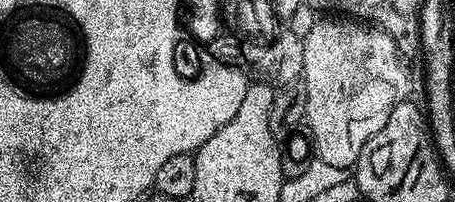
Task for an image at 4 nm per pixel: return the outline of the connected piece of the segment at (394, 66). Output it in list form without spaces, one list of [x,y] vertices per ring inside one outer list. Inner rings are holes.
[[[346,17],[319,18],[302,44],[304,69],[300,83],[306,92],[304,127],[310,130],[313,154],[325,164],[353,168],[364,145],[388,125],[392,109],[411,98],[407,60],[388,33]]]

